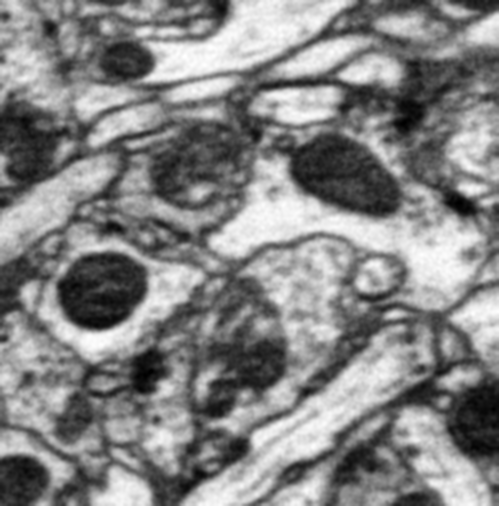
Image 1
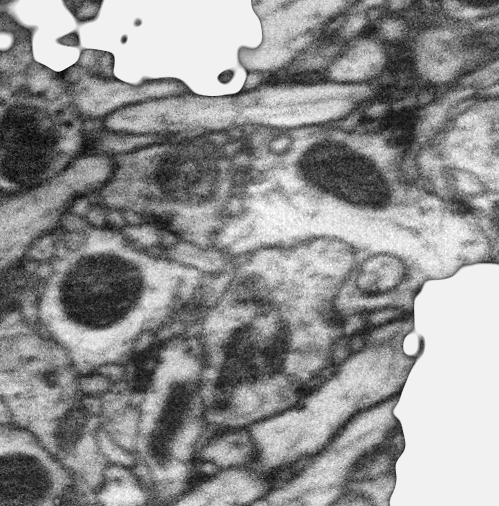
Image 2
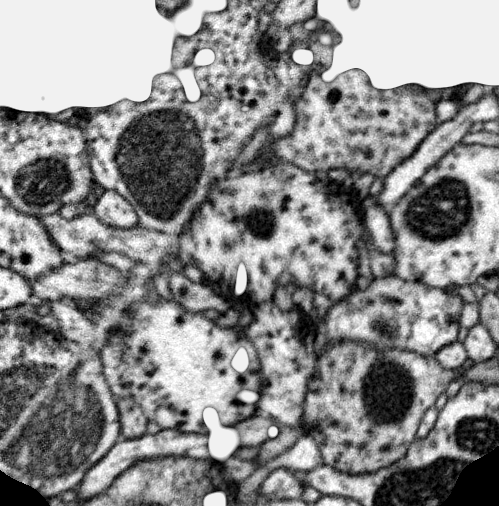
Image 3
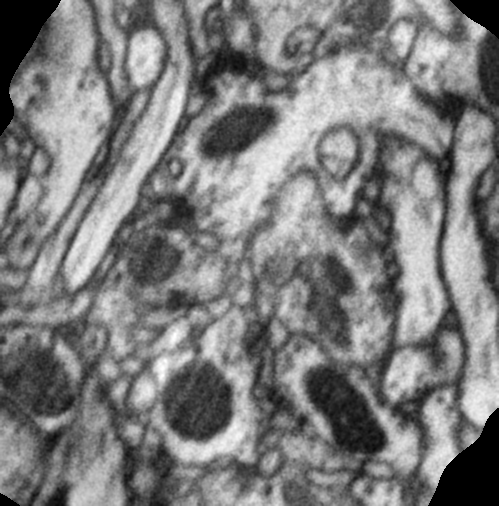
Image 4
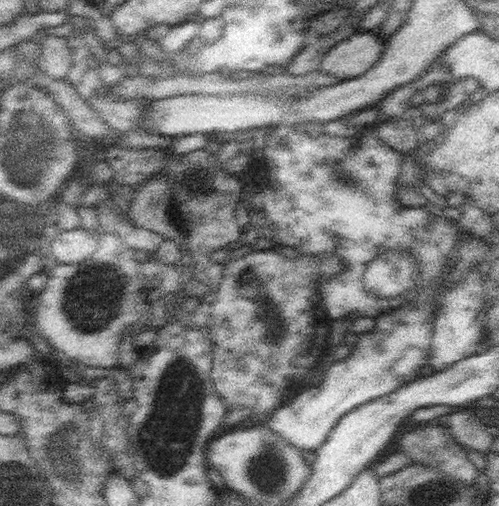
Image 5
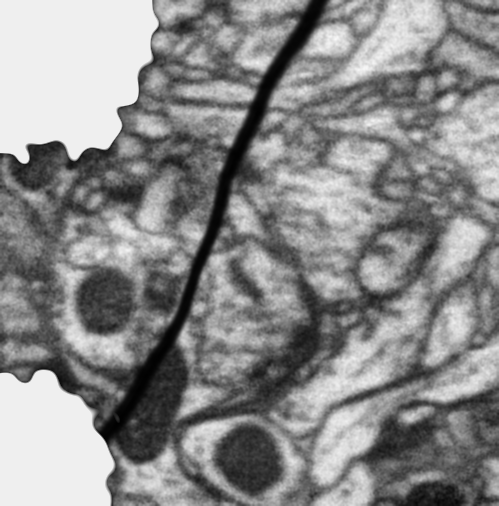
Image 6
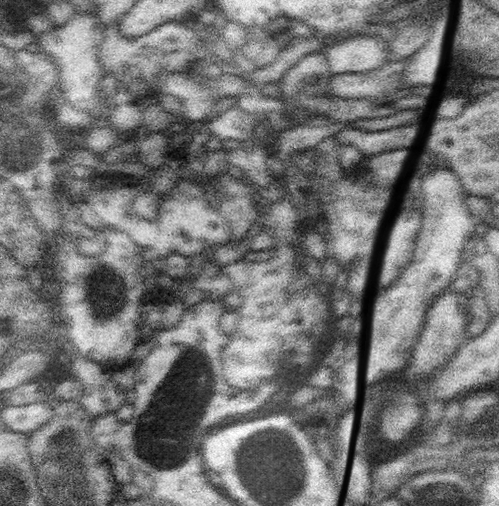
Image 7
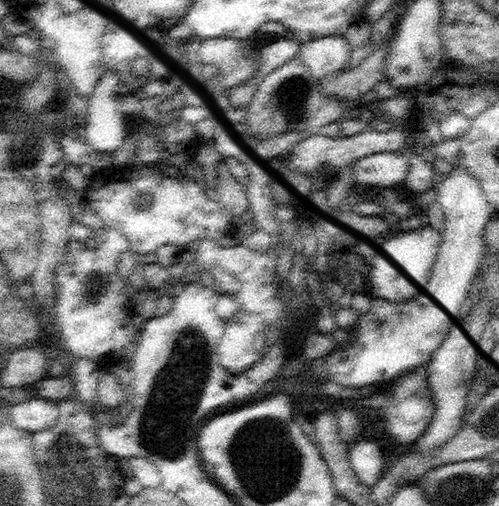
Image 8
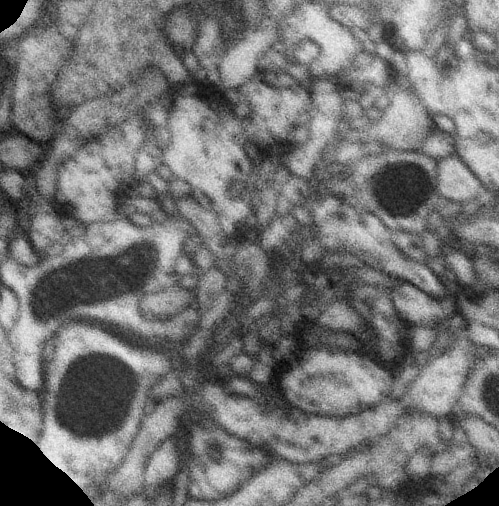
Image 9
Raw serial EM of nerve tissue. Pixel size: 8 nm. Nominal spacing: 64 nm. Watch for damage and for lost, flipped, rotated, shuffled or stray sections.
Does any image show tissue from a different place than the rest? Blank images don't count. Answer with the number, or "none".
3

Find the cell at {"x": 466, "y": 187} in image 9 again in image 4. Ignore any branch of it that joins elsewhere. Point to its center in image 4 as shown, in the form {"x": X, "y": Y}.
{"x": 147, "y": 57}

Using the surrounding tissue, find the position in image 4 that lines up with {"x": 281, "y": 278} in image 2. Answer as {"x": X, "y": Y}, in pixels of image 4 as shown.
{"x": 288, "y": 241}

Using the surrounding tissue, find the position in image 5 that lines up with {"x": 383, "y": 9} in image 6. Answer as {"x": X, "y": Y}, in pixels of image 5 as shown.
{"x": 405, "y": 17}

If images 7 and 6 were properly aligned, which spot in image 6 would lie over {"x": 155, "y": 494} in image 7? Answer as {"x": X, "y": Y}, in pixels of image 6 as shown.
{"x": 134, "y": 485}

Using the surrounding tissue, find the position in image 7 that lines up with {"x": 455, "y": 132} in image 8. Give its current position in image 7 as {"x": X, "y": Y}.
{"x": 449, "y": 120}

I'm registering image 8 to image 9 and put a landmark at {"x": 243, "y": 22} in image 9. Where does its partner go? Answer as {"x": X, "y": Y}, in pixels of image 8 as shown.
{"x": 75, "y": 103}

